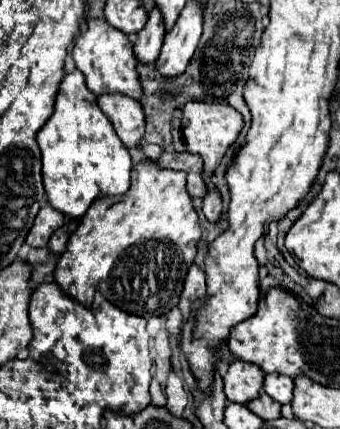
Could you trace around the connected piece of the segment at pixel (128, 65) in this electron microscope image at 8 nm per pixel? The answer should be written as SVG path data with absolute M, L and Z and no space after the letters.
M89 19L87 29L75 37L71 55L73 55L75 67L85 75L87 89L91 89L95 95L121 93L121 95L133 97L137 101L143 95L143 87L139 85L137 57L133 51L133 43L127 39L127 35L123 31L111 27L107 21Z

